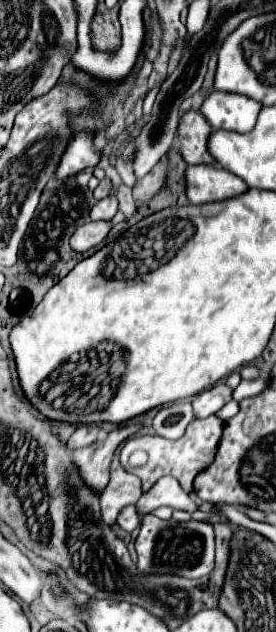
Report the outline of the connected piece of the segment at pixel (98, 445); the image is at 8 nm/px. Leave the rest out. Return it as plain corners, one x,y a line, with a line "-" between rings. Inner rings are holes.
125,426
119,430
109,432
109,436
103,442
95,442
87,448
73,452
73,466
77,468
83,484
93,492
101,494
109,482
109,466
113,460
113,452
117,446
133,436
139,430
139,426

